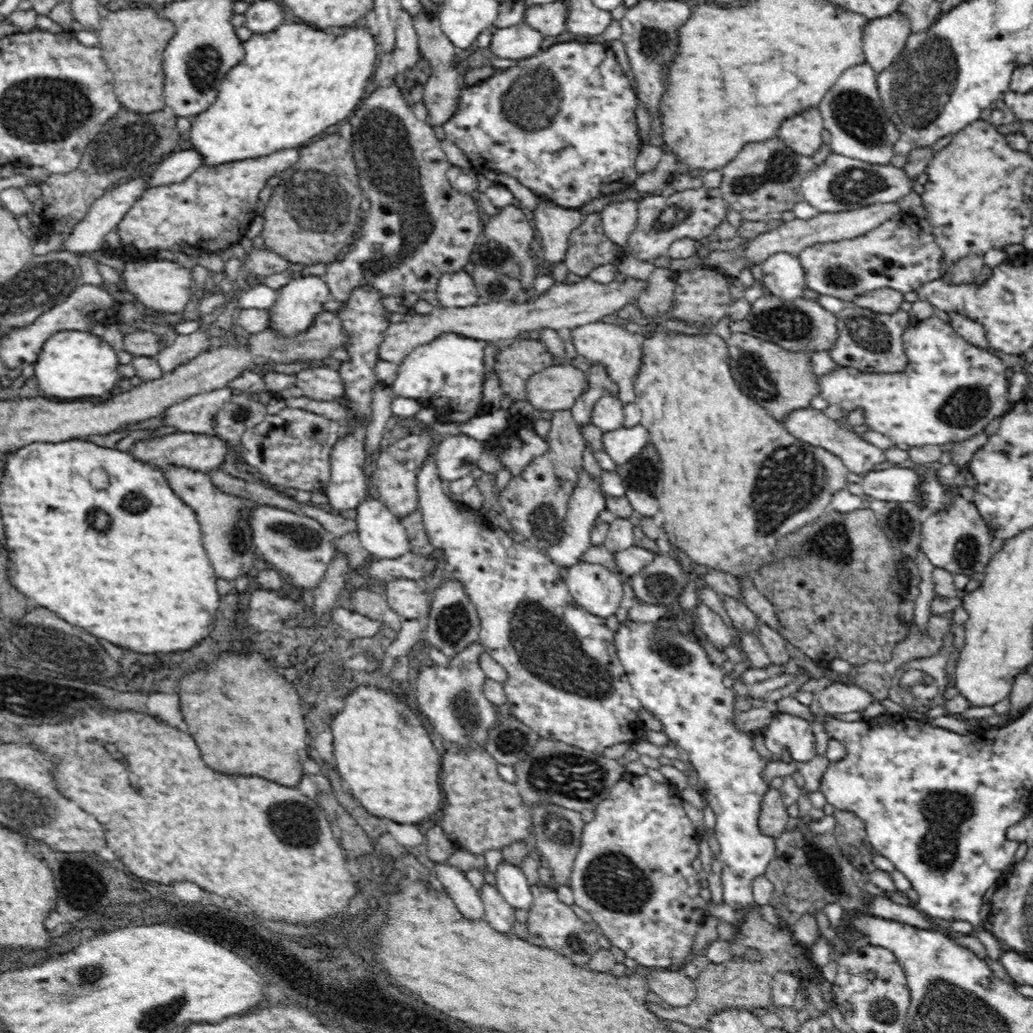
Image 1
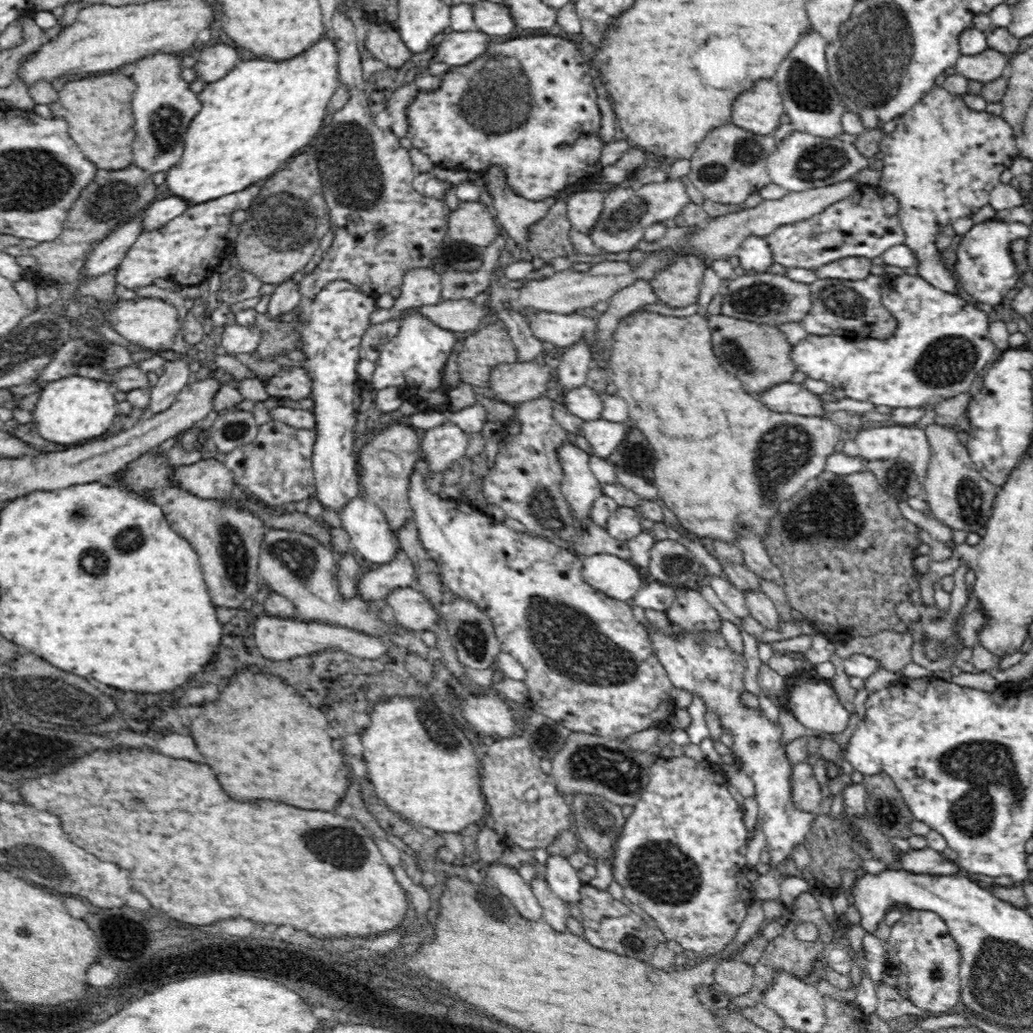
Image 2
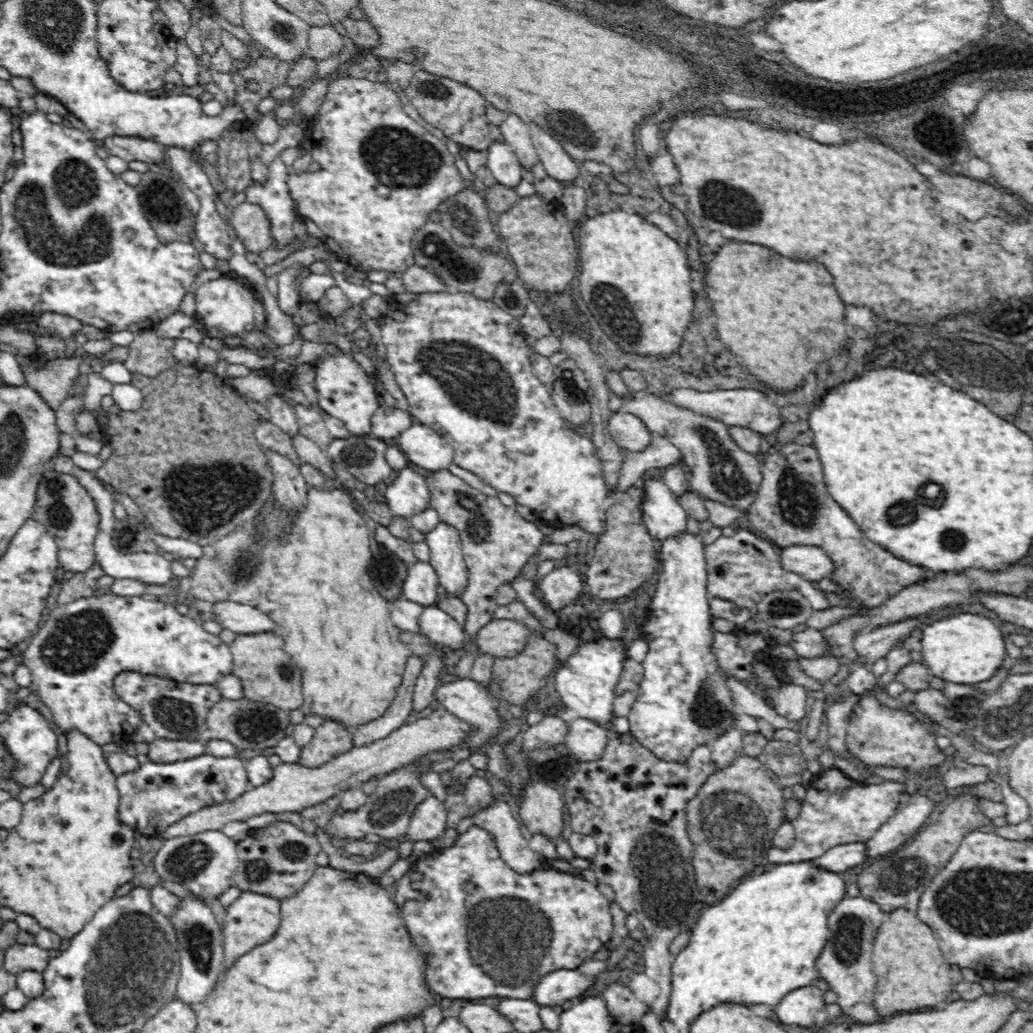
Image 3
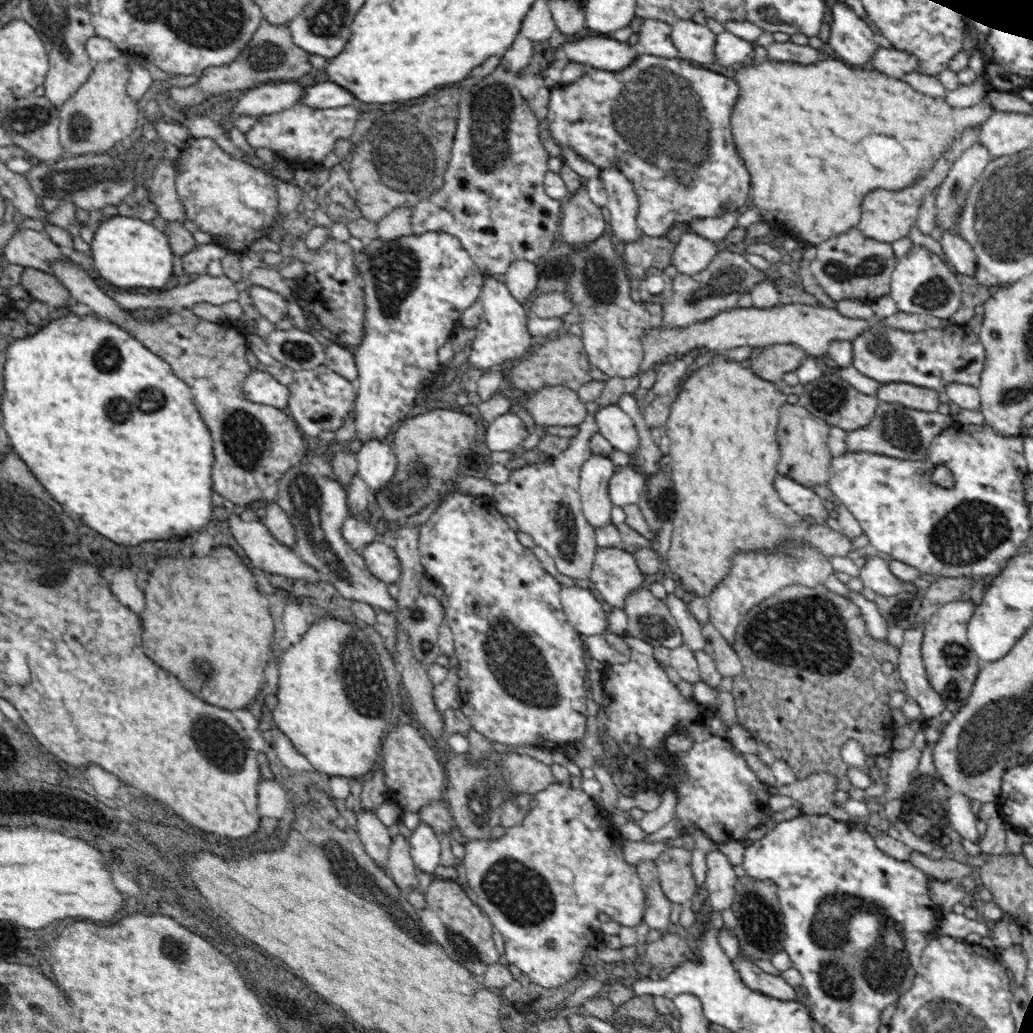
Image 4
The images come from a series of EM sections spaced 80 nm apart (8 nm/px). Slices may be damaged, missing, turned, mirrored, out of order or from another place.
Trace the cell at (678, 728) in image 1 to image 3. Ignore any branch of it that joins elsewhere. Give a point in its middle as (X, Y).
(273, 197)

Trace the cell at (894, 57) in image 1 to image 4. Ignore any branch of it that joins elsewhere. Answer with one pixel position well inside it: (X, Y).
(1004, 133)

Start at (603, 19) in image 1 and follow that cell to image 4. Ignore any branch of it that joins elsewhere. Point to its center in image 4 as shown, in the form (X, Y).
(694, 41)

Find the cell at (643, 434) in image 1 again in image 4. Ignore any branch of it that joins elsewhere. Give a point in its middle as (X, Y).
(625, 488)

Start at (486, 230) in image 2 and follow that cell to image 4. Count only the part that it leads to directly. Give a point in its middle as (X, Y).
(583, 222)

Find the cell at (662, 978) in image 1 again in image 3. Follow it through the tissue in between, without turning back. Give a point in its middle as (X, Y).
(324, 40)

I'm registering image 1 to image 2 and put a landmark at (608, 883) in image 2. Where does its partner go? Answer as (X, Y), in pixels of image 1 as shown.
(559, 885)

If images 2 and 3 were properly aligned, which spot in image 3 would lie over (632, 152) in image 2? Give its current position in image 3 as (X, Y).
(379, 877)

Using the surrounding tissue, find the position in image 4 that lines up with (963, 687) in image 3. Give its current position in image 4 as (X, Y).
(144, 217)

